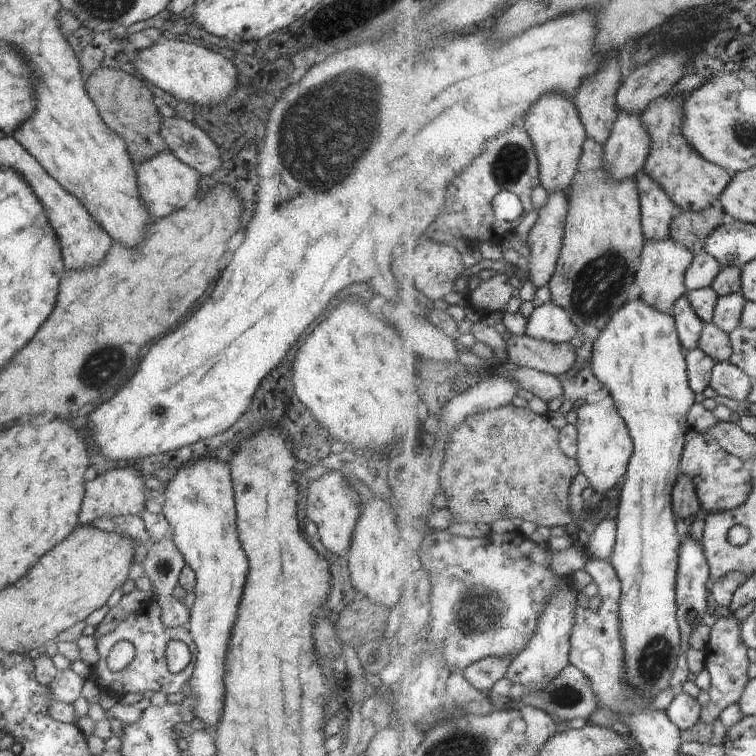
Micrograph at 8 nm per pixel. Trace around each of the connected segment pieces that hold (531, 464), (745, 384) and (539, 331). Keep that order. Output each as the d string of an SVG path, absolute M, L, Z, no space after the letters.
M508 405L470 416L448 436L448 450L442 489L448 500L447 509L454 514L454 522L486 523L492 526L502 519L520 518L538 526L568 526L575 522L570 490L576 476L582 473L581 461L562 449L562 432L552 425L548 415L540 416L529 407Z
M730 361L718 363L713 372L713 389L724 397L747 401L754 389L753 378Z
M552 299L533 312L526 335L559 344L574 343L578 336L578 324L566 308Z

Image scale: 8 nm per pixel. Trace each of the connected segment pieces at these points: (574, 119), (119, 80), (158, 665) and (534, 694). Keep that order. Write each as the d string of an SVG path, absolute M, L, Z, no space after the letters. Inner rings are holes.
M554 92L534 104L533 111L526 117L526 128L534 138L538 148L542 166L542 185L548 194L566 191L574 180L577 180L581 168L581 159L584 156L585 144L590 134L582 121L582 114L575 104L564 92Z
M105 67L94 70L86 83L86 92L104 124L124 140L126 152L133 163L142 163L168 151L166 142L158 134L161 114L157 109L158 100L145 87L144 81L126 72Z
M153 599L140 602L138 609L132 612L117 628L114 628L107 636L96 637L96 648L100 655L98 664L93 666L91 672L92 681L98 686L98 689L104 693L113 694L116 697L122 697L124 694L144 694L144 692L163 692L168 694L182 691L182 688L188 680L191 679L195 668L195 654L197 647L194 645L193 637L184 627L167 628L161 620L161 611L158 604ZM173 640L182 641L192 655L192 660L182 672L174 674L168 670L166 660L166 649L168 643ZM127 641L134 646L135 658L123 670L111 672L108 668L107 659L110 650L114 644Z
M571 665L566 671L561 673L556 680L550 680L550 684L544 690L527 690L520 698L509 697L507 704L526 704L526 706L536 706L540 710L548 712L557 720L574 720L578 718L588 719L598 710L598 696L594 692L594 686L590 678L586 676L580 668Z

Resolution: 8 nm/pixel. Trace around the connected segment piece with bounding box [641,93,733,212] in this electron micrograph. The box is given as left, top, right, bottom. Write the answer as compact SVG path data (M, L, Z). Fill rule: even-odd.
M686 93L664 96L658 100L658 104L652 104L641 115L642 122L650 128L650 136L654 138L653 154L644 171L650 172L650 176L666 188L679 209L701 212L720 203L722 194L730 187L733 179L728 174L728 168L710 162L686 138L686 98Z

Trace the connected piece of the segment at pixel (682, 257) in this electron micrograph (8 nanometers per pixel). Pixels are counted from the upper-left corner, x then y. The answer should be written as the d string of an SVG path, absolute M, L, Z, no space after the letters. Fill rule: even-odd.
M672 236L668 240L647 240L645 252L642 254L642 267L638 274L638 282L642 286L642 300L660 308L662 312L671 312L682 296L689 294L686 286L686 274L693 267L696 254L686 244L680 244Z

